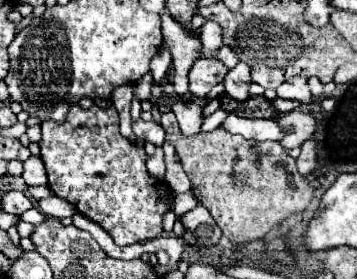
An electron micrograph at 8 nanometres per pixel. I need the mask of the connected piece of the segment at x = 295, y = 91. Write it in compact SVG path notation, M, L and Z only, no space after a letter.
M293 76L289 80L285 80L279 90L277 90L277 96L279 98L287 98L287 100L297 100L301 104L309 104L313 102L313 96L307 88L307 80L301 78L301 76Z

